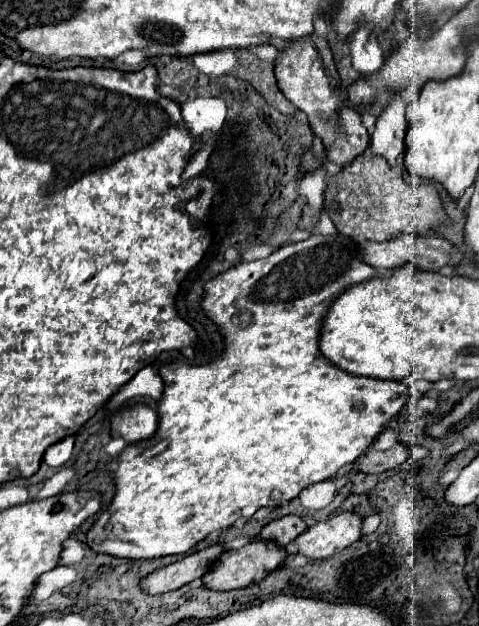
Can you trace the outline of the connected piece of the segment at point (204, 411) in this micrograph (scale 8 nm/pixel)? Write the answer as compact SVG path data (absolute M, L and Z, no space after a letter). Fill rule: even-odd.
M310 235L304 241L282 245L278 251L264 259L256 261L244 261L234 265L232 269L224 271L204 287L204 311L206 315L220 327L224 339L226 339L226 351L220 359L207 364L189 364L187 361L176 361L163 364L159 373L164 379L164 395L158 405L158 417L160 427L152 439L128 445L124 453L116 459L118 469L114 473L116 479L116 495L110 503L110 507L98 517L98 521L88 531L88 545L96 553L108 553L116 557L126 559L154 559L164 555L184 555L192 551L202 539L206 539L212 531L222 531L232 527L240 517L250 519L260 507L276 507L282 501L290 501L300 495L302 489L332 479L344 465L352 465L358 457L362 457L372 443L378 439L378 435L384 431L384 425L390 423L406 405L410 399L420 397L418 391L414 391L404 381L384 381L384 379L372 379L372 377L360 377L342 371L334 363L330 363L320 353L320 329L322 321L330 309L330 305L344 293L344 289L364 283L376 277L376 269L372 269L362 259L360 243L344 237L344 235ZM102 537L100 543L94 539Z

